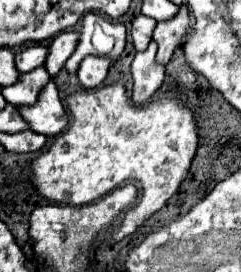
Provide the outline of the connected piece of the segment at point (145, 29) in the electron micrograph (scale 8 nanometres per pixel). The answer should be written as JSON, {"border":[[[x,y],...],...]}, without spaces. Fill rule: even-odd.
{"border":[[[137,16],[135,18],[133,28],[131,28],[131,38],[133,38],[133,44],[135,44],[137,50],[145,50],[147,48],[147,44],[151,42],[155,24],[157,22],[153,18],[147,18],[147,16]]]}

